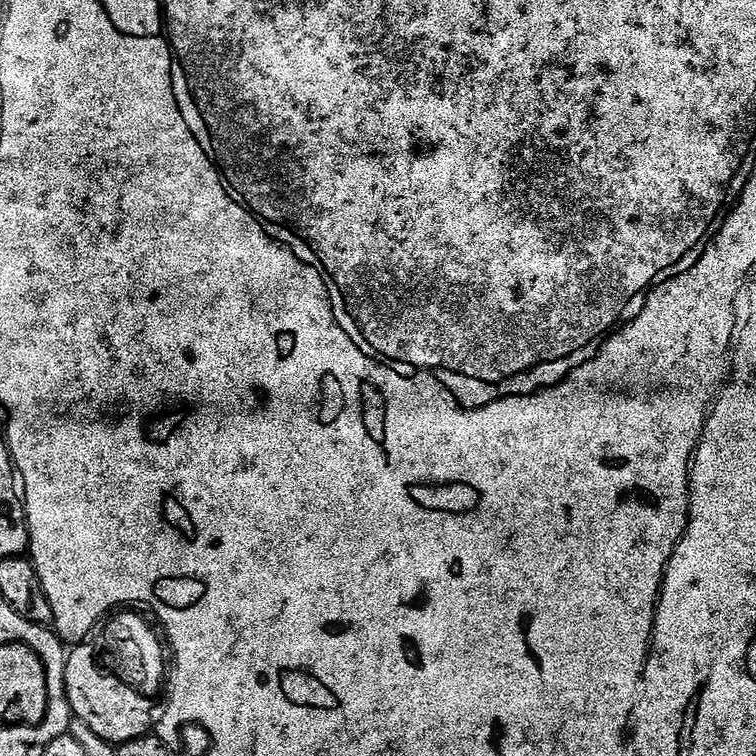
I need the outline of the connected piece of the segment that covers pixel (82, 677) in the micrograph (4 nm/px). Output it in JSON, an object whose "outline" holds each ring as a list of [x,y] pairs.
{"outline":[[[88,642],[75,645],[64,662],[64,689],[73,717],[85,721],[94,734],[113,746],[144,739],[154,728],[153,701],[131,689],[111,671],[103,672],[96,665],[96,652],[90,645]]]}

